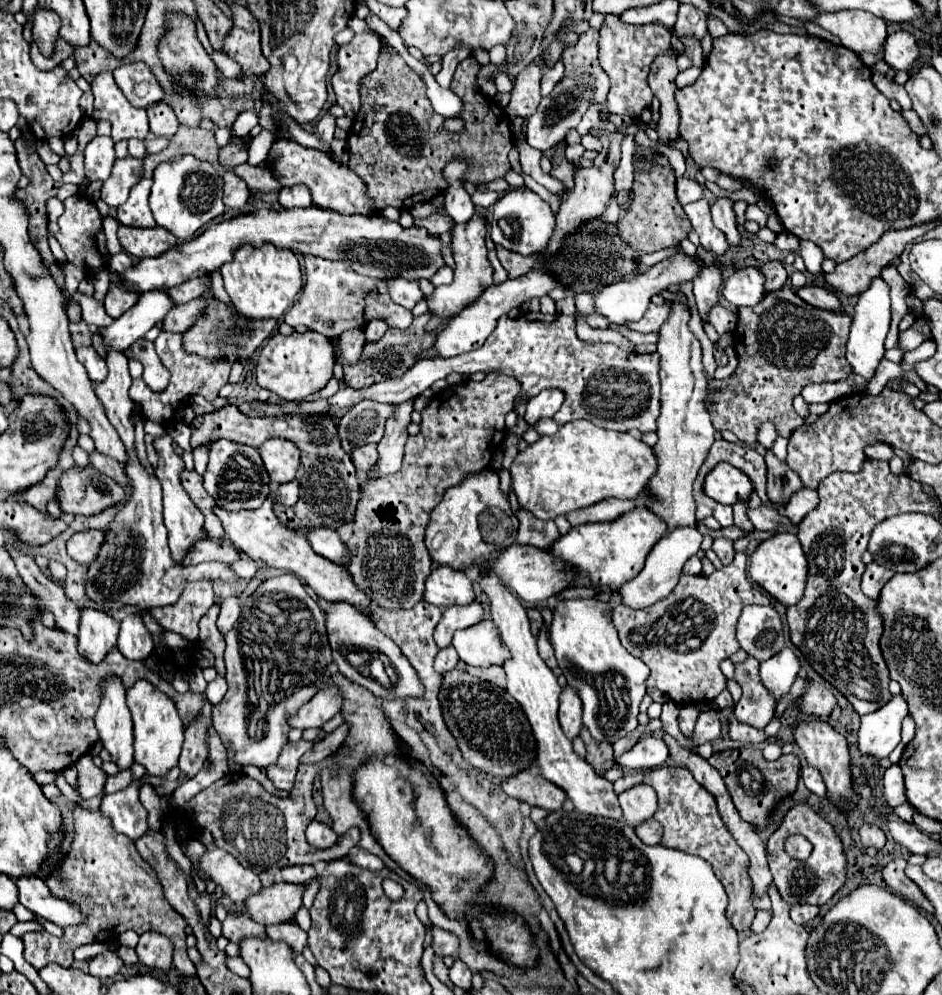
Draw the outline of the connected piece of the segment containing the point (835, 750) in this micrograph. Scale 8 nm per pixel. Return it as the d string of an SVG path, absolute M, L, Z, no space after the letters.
M806 719L800 721L792 727L792 735L796 745L800 747L800 751L804 753L808 765L816 767L822 777L824 783L828 787L828 799L838 807L838 799L840 797L852 797L852 775L850 775L850 755L848 755L848 741L830 725L818 719Z

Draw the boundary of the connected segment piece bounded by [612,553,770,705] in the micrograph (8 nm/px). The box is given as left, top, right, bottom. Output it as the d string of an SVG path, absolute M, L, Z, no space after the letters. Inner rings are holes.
M736 553L734 561L730 565L714 571L710 577L684 575L666 599L660 599L658 603L654 603L646 609L632 611L626 605L618 605L612 611L612 623L618 629L622 645L650 667L650 675L646 679L648 687L662 691L668 699L672 699L674 703L680 703L680 705L712 701L720 691L726 689L728 679L720 671L720 661L728 659L730 655L734 655L740 649L734 631L736 631L736 621L740 617L742 607L750 605L750 603L770 605L770 597L748 579L746 563L748 563L746 553Z

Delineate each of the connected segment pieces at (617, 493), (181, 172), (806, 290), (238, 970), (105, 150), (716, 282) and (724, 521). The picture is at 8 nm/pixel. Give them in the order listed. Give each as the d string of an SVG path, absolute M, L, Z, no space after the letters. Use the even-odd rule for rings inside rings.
M580 419L562 425L556 435L540 437L538 443L520 451L510 467L510 475L520 507L528 509L538 519L568 515L572 525L614 521L636 509L636 501L622 499L638 499L646 489L650 475L654 475L654 451L628 433L606 431Z
M182 155L172 161L164 161L154 169L154 185L150 191L150 209L160 227L168 229L182 241L188 241L196 231L224 213L222 203L222 177L214 165L198 159L196 155Z
M816 285L802 287L798 291L798 297L802 297L806 303L820 307L820 309L828 309L828 311L840 311L842 309L836 293L830 291L830 289L824 289L824 287L816 287Z
M228 957L226 965L228 965L228 969L230 969L232 973L236 973L236 975L240 975L240 977L248 977L248 975L250 975L250 969L242 963L240 957Z
M94 137L84 149L84 163L86 163L86 177L94 179L108 179L110 169L116 161L114 155L114 141L110 137Z
M712 263L706 265L700 275L694 279L694 297L696 297L696 305L700 311L702 321L706 321L706 315L710 311L712 305L718 303L718 293L722 287L722 269L720 263Z
M716 505L716 509L714 509L714 519L722 525L722 527L730 527L730 525L734 525L734 521L732 521L732 507L730 505Z

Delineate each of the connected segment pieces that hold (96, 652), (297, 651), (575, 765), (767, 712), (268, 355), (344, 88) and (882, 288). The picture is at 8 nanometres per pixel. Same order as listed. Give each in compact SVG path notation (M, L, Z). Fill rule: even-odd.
M80 609L80 633L78 651L84 659L100 663L104 655L116 645L120 623L106 611Z
M282 575L266 579L244 603L242 613L232 631L226 635L226 681L228 691L224 699L212 709L212 723L222 739L224 747L230 743L234 747L234 761L244 765L268 767L278 761L282 747L288 743L290 715L296 715L298 709L308 703L330 679L330 643L326 639L324 613L320 605L306 593L304 585L294 575Z
M482 575L476 581L482 585L484 593L490 597L492 619L502 635L502 641L510 649L510 659L504 663L506 677L508 677L506 689L510 695L514 695L514 699L518 699L518 703L522 705L522 709L532 725L534 737L538 741L536 757L538 757L538 765L542 769L542 777L546 777L548 781L562 787L566 791L566 795L572 799L576 811L586 813L586 815L622 819L622 809L618 807L618 795L614 793L614 785L608 779L596 775L596 771L574 753L572 741L566 739L566 735L562 735L562 729L558 727L560 685L558 685L558 679L552 673L552 669L546 667L544 659L538 655L536 637L530 631L530 619L526 615L526 609L520 605L518 597L502 585L502 581L498 577Z
M748 657L736 665L736 681L742 687L742 699L734 707L734 715L740 723L764 729L774 715L774 699L768 695L758 677L758 661Z
M316 331L296 333L290 337L276 333L266 341L266 345L260 351L256 363L256 381L262 389L268 389L280 395L282 399L294 401L320 391L332 377L332 367L334 367L334 349L328 337Z
M356 35L356 39L338 49L338 71L332 77L332 89L336 93L336 103L344 109L348 117L354 117L360 109L358 83L360 77L376 67L380 53L380 41L376 35Z
M878 277L858 297L858 303L854 307L854 321L852 321L850 337L848 337L848 351L846 351L846 359L852 365L852 369L866 379L870 379L874 375L880 359L884 357L884 351L886 351L884 339L886 339L886 333L890 327L890 313L892 313L892 309L890 309L890 287L882 277Z

